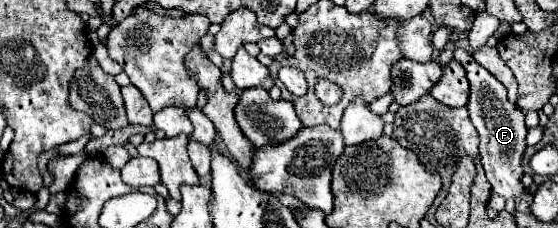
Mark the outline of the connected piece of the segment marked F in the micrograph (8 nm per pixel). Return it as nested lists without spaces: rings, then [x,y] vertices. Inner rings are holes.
[[[455,49],[455,59],[467,71],[467,79],[471,85],[467,109],[469,109],[469,119],[475,125],[479,139],[481,139],[479,151],[481,151],[481,165],[485,169],[487,181],[491,183],[493,191],[497,195],[501,195],[503,199],[517,199],[521,193],[525,193],[523,183],[521,183],[521,177],[523,177],[521,159],[527,149],[527,145],[525,145],[525,137],[527,137],[525,115],[517,105],[509,103],[503,83],[499,83],[487,69],[483,69],[473,59],[471,53],[467,53],[465,49]]]

